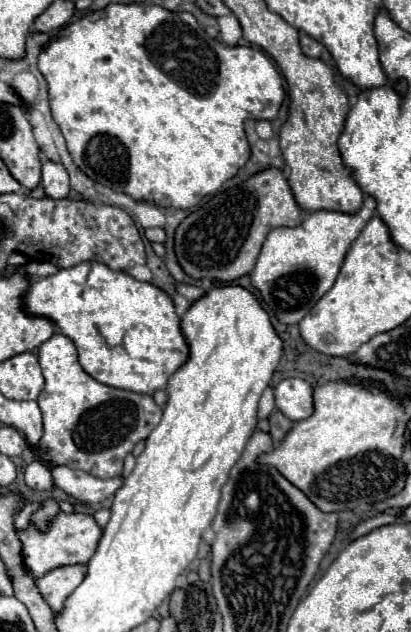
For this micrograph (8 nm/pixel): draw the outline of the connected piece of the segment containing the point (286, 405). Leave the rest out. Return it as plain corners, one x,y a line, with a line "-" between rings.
287,378
275,386
275,406
293,422
311,416
311,396
311,384
301,378

